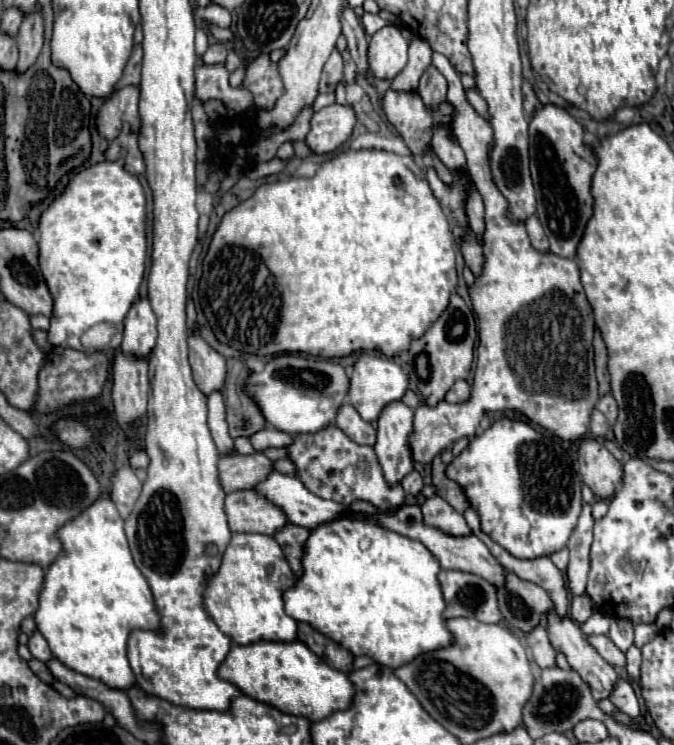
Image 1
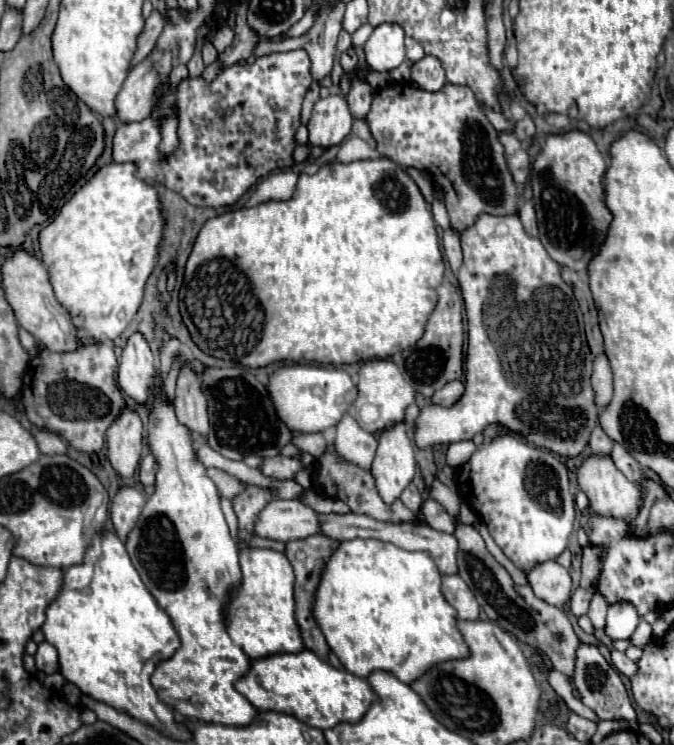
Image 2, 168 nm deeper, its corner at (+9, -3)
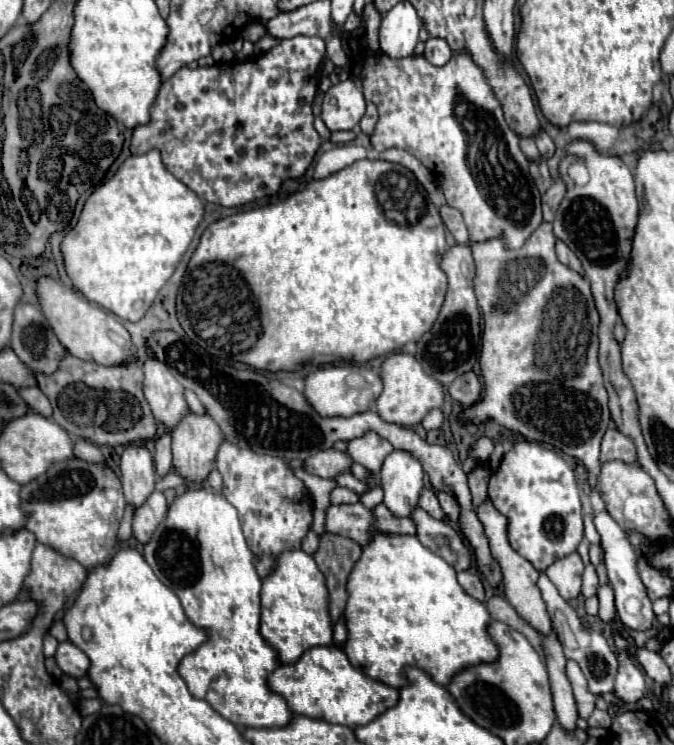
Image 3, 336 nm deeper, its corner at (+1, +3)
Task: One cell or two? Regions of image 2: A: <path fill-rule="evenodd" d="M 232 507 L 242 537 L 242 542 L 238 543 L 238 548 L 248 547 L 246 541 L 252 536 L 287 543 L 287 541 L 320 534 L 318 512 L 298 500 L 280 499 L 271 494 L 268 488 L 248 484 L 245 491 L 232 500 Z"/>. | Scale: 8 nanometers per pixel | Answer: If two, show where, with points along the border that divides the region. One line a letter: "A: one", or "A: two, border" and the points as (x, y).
A: two, border (273, 495), (257, 514), (253, 523), (254, 535)

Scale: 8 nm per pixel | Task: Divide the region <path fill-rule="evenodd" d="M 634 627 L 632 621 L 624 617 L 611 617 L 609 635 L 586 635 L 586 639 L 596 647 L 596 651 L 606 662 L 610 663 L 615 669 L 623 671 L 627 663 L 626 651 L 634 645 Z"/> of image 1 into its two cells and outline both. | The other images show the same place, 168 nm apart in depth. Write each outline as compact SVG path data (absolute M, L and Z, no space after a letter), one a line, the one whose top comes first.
M611 617L610 641L614 642L624 653L634 645L634 627L632 621L624 617Z
M586 635L586 639L596 647L596 651L600 656L610 663L612 667L620 671L625 669L627 663L626 653L622 652L614 642L610 641L609 635Z

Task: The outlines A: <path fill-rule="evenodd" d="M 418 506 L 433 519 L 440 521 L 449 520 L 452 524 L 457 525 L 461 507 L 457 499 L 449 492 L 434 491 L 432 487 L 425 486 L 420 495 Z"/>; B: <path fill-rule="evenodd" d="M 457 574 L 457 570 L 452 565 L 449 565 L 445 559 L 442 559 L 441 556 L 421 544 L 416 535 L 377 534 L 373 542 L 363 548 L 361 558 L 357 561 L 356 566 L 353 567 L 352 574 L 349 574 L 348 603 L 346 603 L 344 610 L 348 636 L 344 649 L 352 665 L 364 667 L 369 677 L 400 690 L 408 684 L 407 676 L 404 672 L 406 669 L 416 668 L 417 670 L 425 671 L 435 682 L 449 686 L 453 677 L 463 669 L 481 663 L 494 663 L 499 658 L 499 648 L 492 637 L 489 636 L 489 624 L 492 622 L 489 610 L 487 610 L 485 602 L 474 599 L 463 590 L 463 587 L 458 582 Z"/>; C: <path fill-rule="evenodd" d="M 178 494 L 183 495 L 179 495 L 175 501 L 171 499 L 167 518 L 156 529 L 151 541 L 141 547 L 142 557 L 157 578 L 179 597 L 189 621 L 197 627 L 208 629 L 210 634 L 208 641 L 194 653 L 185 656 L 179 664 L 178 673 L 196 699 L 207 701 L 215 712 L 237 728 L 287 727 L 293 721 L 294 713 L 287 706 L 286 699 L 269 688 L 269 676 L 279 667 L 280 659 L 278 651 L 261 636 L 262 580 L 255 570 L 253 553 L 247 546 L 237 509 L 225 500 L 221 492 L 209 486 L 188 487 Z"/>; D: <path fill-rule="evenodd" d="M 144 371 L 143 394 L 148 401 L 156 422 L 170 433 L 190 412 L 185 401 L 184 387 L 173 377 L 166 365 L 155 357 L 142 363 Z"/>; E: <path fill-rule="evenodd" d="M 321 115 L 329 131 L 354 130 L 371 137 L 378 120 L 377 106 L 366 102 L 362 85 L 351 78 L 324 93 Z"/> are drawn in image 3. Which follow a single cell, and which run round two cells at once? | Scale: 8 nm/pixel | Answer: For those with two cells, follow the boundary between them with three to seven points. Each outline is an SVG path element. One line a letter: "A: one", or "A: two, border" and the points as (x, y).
A: two, border (436, 491), (435, 496), (448, 519)
B: one
C: one
D: one
E: two, border (366, 102), (364, 113), (359, 120), (358, 129)

